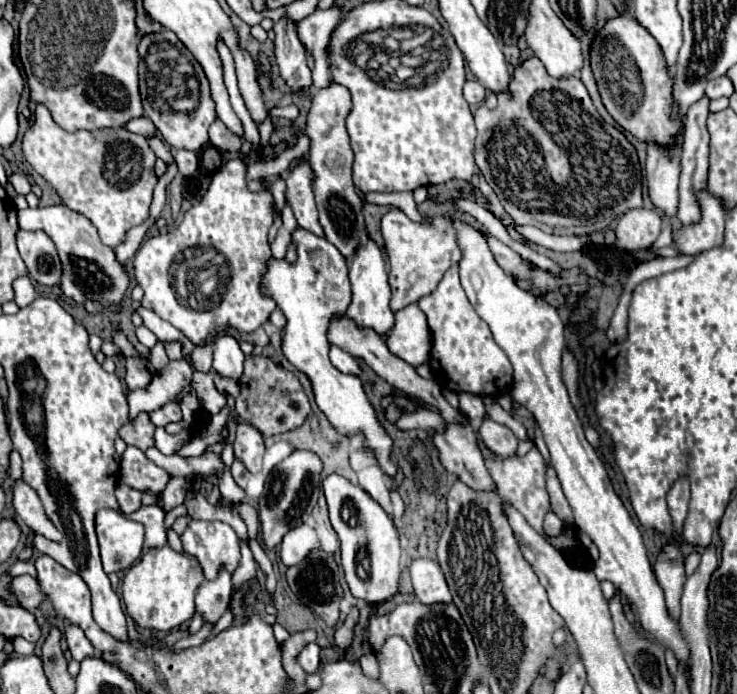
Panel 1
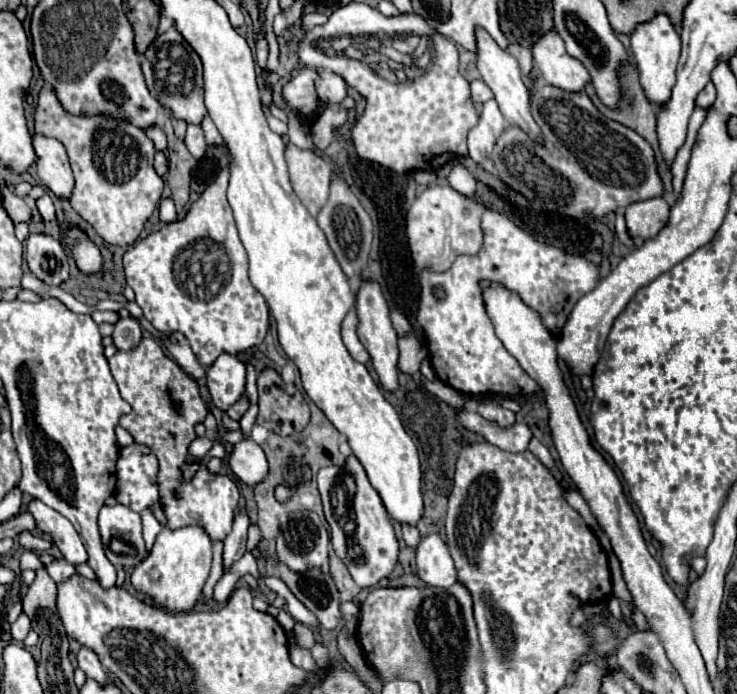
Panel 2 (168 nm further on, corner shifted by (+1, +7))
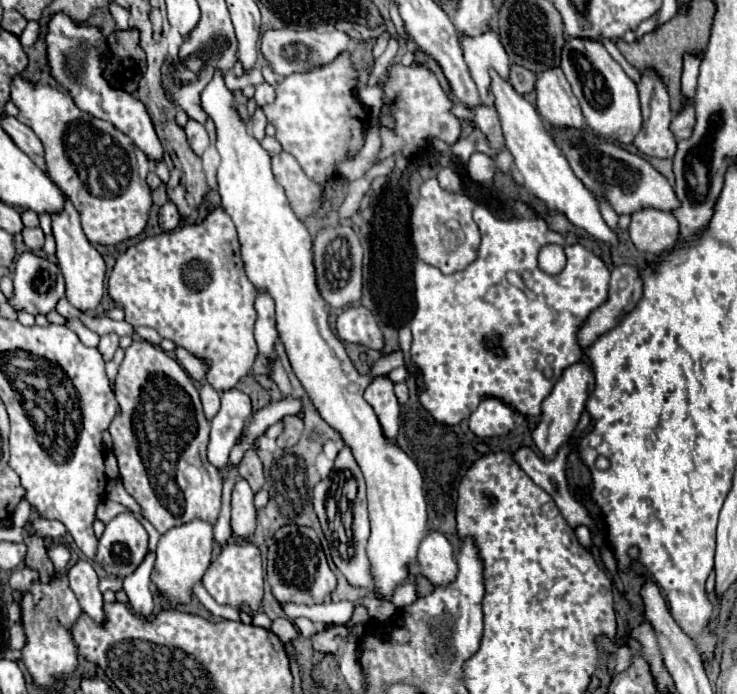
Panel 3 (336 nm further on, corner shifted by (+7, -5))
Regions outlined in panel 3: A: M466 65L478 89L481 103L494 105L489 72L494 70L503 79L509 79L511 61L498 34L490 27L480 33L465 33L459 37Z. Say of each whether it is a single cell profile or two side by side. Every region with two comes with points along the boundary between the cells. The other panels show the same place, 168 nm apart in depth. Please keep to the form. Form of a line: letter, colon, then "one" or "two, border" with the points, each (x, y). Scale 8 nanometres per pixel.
A: one

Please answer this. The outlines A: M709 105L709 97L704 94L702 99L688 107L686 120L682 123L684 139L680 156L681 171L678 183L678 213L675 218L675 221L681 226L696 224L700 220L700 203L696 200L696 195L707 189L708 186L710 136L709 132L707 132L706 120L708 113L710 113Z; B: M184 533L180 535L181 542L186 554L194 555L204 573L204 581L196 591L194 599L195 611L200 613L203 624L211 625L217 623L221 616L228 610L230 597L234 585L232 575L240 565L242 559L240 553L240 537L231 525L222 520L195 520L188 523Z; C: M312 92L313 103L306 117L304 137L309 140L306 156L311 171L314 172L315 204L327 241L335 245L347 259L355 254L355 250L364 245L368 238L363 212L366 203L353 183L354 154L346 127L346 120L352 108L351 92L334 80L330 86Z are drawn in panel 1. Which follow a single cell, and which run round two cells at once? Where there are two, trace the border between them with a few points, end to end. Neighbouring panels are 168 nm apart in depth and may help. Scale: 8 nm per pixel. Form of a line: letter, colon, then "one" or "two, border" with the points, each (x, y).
A: one
B: two, border (231, 575), (222, 568), (213, 579), (204, 580)
C: one

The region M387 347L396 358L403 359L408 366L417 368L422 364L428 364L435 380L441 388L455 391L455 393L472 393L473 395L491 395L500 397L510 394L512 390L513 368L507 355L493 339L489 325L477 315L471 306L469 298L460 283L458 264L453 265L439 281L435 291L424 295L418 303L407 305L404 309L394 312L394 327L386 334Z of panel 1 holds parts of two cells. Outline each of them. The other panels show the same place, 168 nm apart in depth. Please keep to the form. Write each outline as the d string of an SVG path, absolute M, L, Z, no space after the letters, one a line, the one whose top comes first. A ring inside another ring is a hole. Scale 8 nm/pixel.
M458 264L453 265L439 281L435 291L424 295L419 299L418 306L427 318L427 323L431 332L432 347L431 356L427 362L433 374L432 380L435 380L441 388L455 391L455 393L472 393L473 395L491 395L491 397L500 397L510 394L512 390L513 368L507 358L507 355L493 339L489 325L483 322L483 319L477 315L475 309L471 306L469 298L460 283Z
M418 303L394 312L394 327L386 334L387 347L396 358L417 368L431 356L432 338L427 318Z

